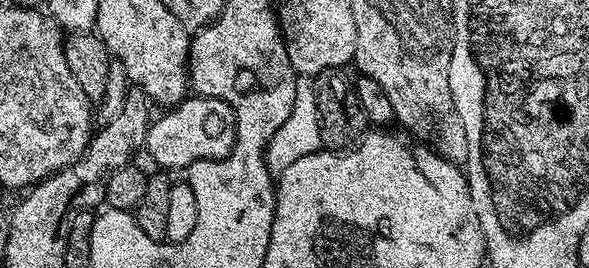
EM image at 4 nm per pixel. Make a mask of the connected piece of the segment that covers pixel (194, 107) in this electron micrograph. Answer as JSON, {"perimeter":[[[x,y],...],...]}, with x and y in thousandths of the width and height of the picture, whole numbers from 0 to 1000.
{"perimeter":[[[321,354],[306,388],[287,399],[280,433],[272,433],[251,466],[251,511],[243,549],[251,552],[251,582],[278,634],[317,631],[338,597],[375,597],[389,582],[401,534],[401,455],[397,418],[377,373],[362,358]]]}

